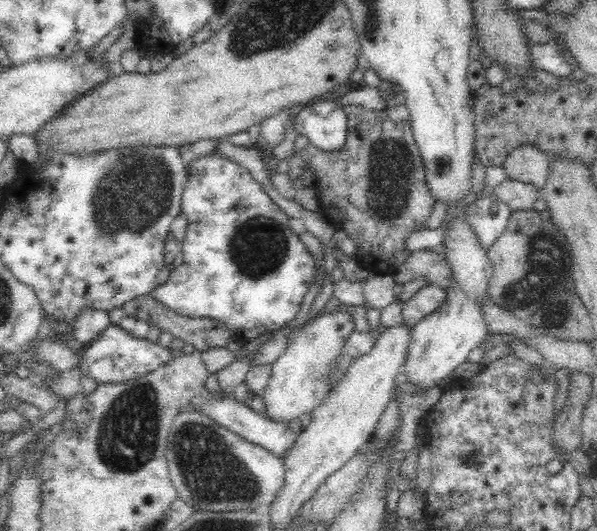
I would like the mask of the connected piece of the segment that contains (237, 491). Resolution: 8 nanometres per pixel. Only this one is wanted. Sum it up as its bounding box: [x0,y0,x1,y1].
[165,410,286,512]

